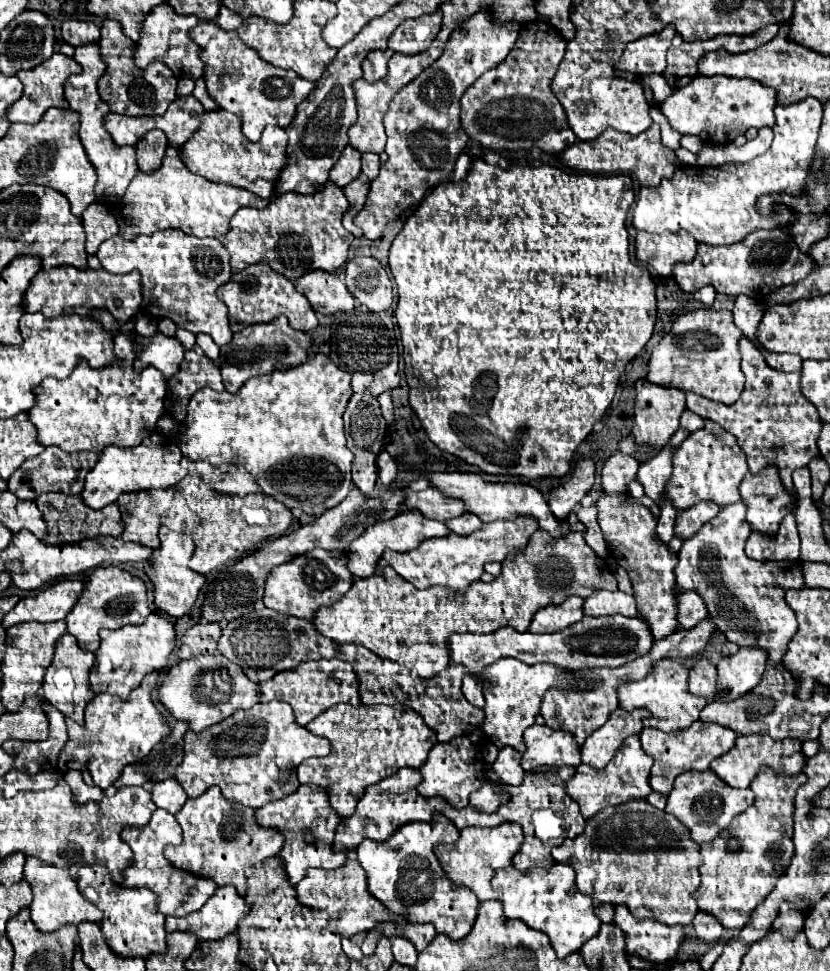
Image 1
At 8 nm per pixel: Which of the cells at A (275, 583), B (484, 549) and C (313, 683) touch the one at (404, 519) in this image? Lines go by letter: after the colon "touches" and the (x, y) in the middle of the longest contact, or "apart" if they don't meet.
A: touches (346, 565)
B: touches (410, 549)
C: apart

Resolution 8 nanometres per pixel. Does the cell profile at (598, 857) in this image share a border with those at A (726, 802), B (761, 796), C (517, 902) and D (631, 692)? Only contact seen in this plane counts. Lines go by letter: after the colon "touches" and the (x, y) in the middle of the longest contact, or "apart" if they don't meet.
A: touches (683, 825)
B: touches (700, 879)
C: touches (574, 881)
D: apart

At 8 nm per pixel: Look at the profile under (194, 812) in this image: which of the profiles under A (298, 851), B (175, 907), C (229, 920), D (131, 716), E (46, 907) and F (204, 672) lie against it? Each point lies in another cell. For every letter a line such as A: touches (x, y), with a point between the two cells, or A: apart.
A: touches (268, 827)
B: touches (178, 867)
C: touches (233, 887)
D: apart
E: apart
F: apart

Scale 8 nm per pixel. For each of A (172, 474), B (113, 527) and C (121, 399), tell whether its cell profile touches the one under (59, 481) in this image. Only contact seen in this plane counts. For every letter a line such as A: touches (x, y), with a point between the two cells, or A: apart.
A: touches (87, 474)
B: touches (56, 491)
C: touches (72, 452)

